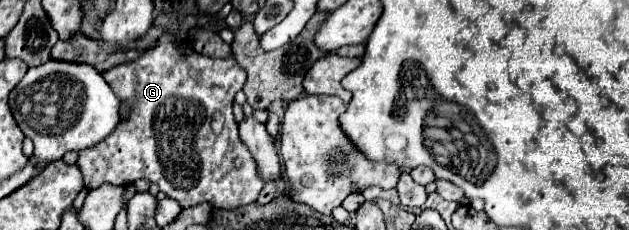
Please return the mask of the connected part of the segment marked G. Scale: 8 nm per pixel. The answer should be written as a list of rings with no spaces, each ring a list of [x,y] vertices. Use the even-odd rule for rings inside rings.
[[[170,41],[146,51],[136,61],[126,61],[112,67],[102,75],[121,102],[130,102],[130,121],[122,121],[116,131],[94,149],[80,151],[76,165],[84,175],[86,189],[96,189],[104,183],[130,185],[144,177],[150,183],[156,183],[166,197],[176,199],[184,209],[198,203],[210,203],[218,209],[236,209],[256,201],[266,181],[260,177],[250,149],[240,141],[238,123],[232,115],[230,103],[246,81],[246,71],[236,63],[234,57],[204,59],[204,55],[190,51],[188,43]],[[204,89],[208,89],[208,93],[220,105],[204,105]]]

